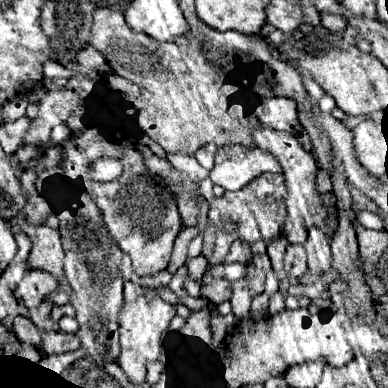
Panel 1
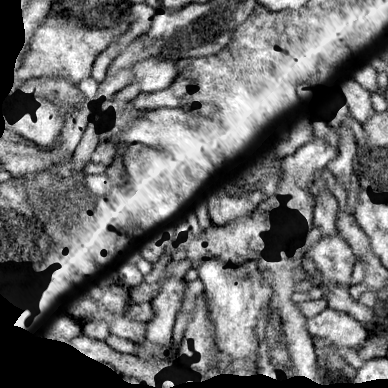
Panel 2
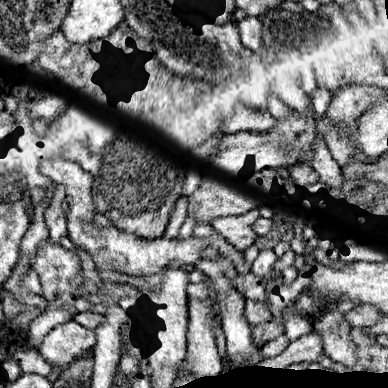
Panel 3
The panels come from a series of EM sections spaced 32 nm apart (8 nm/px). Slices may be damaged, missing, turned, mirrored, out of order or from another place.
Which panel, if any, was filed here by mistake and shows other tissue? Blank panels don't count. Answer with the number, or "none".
none

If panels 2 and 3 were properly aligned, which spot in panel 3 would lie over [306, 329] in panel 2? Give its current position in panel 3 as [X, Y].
[98, 340]

